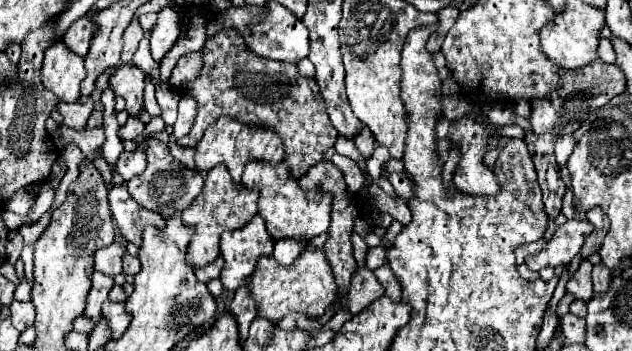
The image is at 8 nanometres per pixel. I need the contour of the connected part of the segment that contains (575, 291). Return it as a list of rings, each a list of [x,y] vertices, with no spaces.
[[[581,261],[581,267],[577,269],[577,273],[567,281],[567,293],[571,293],[575,299],[589,301],[593,297],[591,269],[593,265],[589,261]]]

